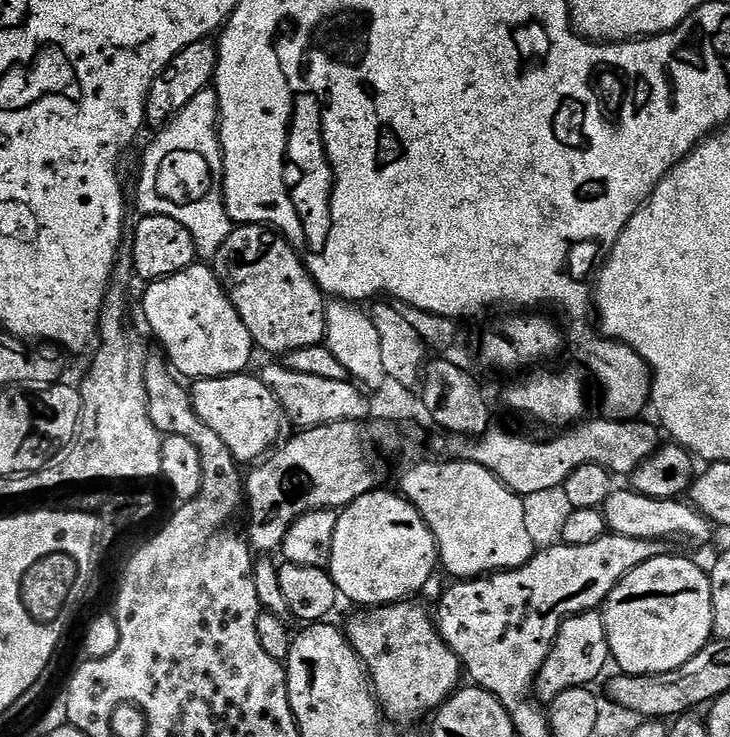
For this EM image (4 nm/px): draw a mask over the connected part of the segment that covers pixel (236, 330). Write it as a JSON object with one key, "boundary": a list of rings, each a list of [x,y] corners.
{"boundary":[[[204,262],[191,264],[178,274],[151,281],[144,292],[144,316],[149,330],[164,347],[167,363],[181,377],[192,376],[193,381],[243,373],[254,353],[252,336],[236,313],[225,285],[208,268]]]}

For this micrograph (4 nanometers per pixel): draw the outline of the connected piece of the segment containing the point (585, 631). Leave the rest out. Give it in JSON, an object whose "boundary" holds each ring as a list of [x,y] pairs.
{"boundary":[[[599,611],[580,612],[572,616],[558,630],[556,641],[552,644],[550,654],[536,676],[534,696],[537,701],[550,702],[558,698],[567,688],[583,688],[591,685],[610,664],[608,639],[604,617]]]}

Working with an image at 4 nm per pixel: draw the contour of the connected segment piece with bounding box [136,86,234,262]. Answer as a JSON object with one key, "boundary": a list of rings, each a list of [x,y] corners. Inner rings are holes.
{"boundary":[[[215,87],[194,94],[183,110],[153,135],[156,137],[144,152],[140,185],[136,188],[139,211],[145,216],[165,216],[182,222],[194,238],[197,257],[204,262],[219,257],[234,227],[224,205],[224,152],[220,149],[219,114]]]}

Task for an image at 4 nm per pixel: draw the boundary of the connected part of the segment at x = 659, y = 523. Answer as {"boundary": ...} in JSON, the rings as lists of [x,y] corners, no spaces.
{"boundary":[[[614,490],[606,498],[604,507],[604,520],[608,524],[608,532],[622,538],[642,538],[643,540],[680,540],[683,536],[689,536],[696,544],[704,544],[712,536],[714,525],[692,507],[691,503],[683,499],[659,500],[643,496],[641,492],[627,490],[620,492]]]}

